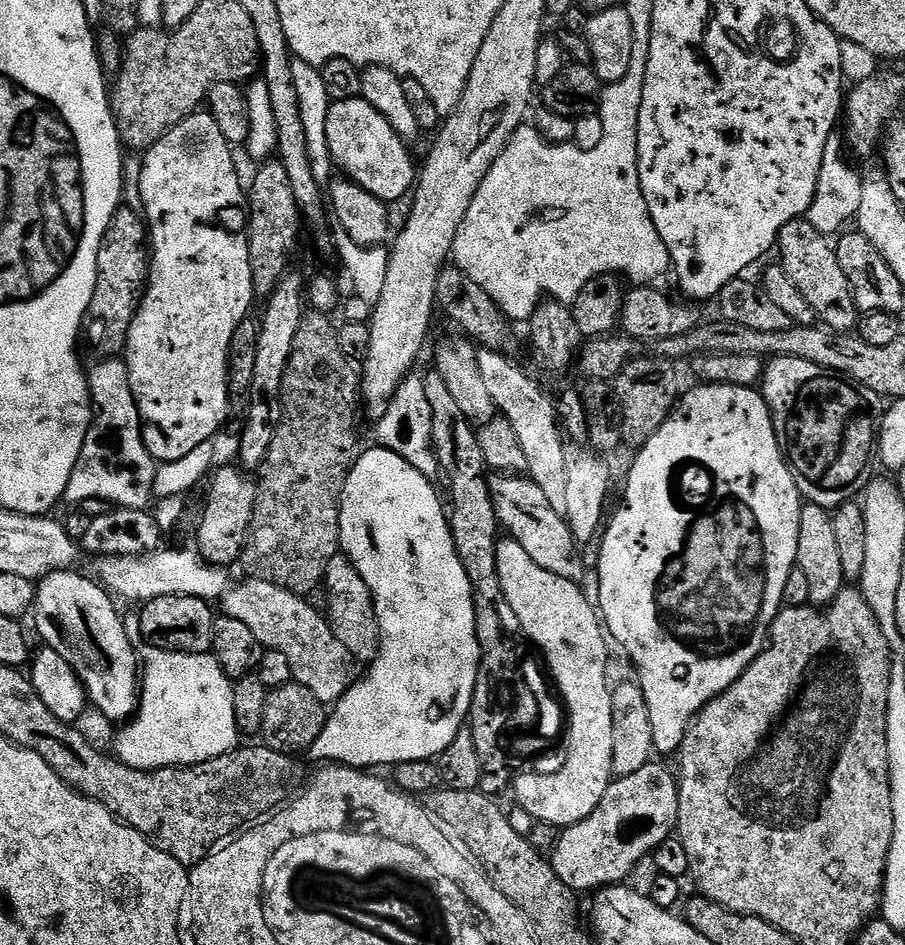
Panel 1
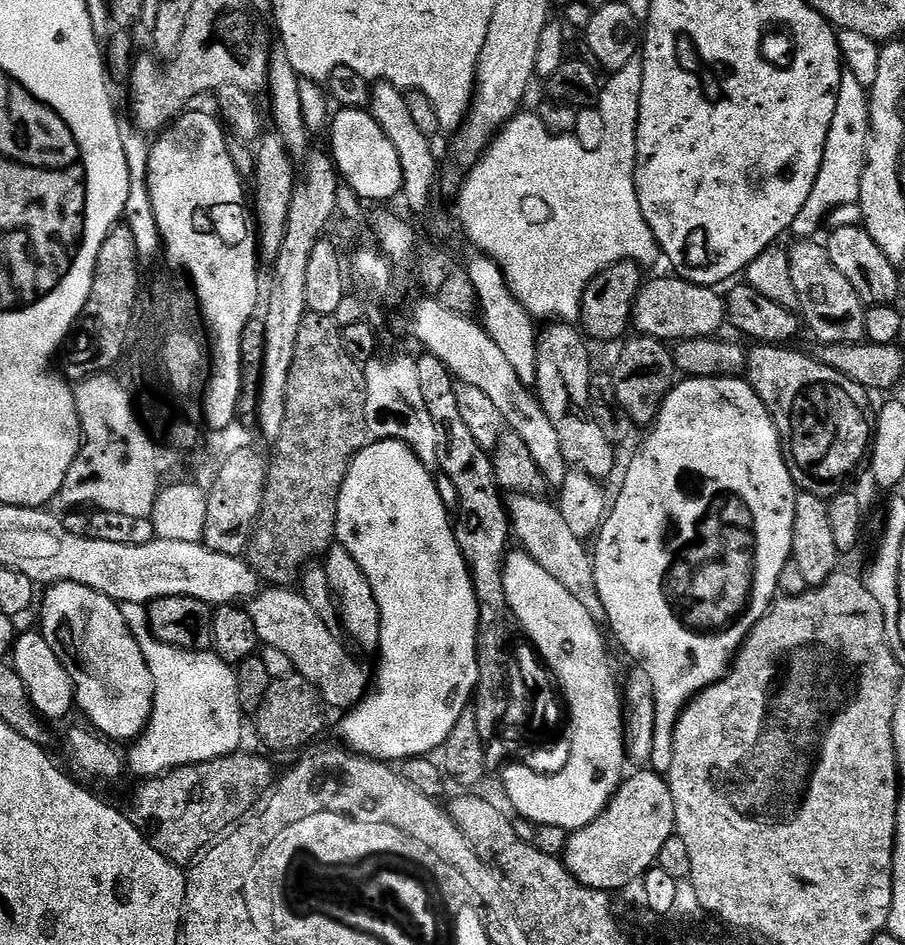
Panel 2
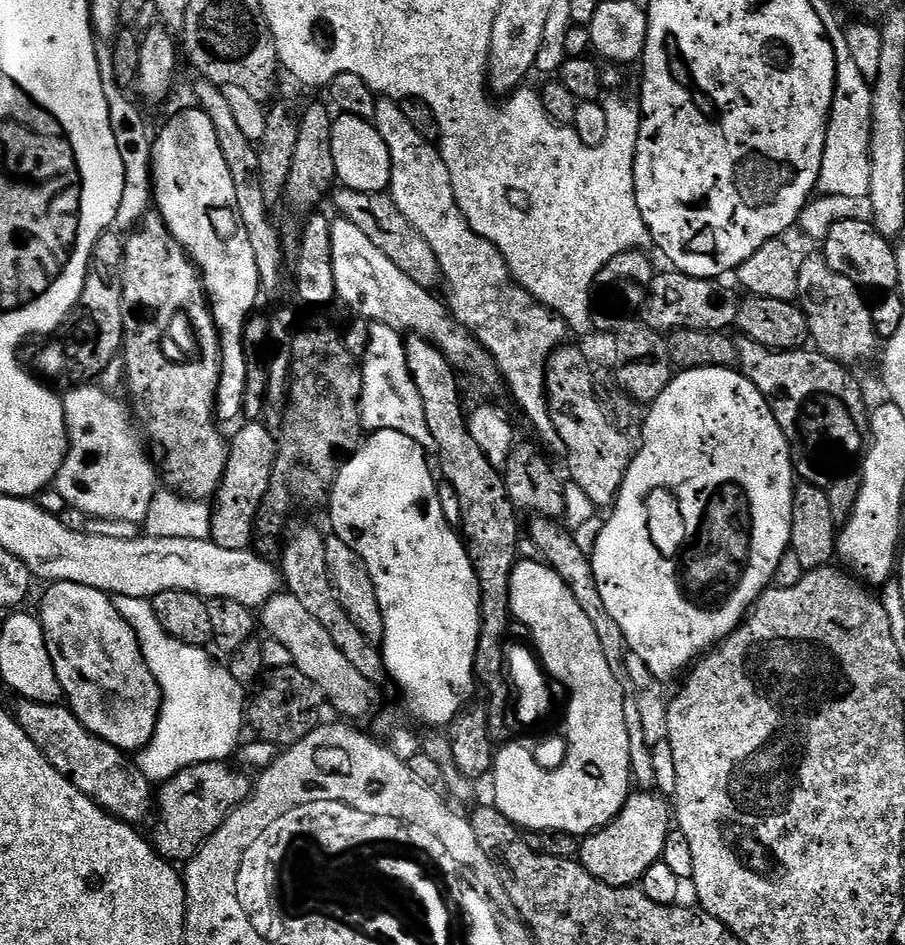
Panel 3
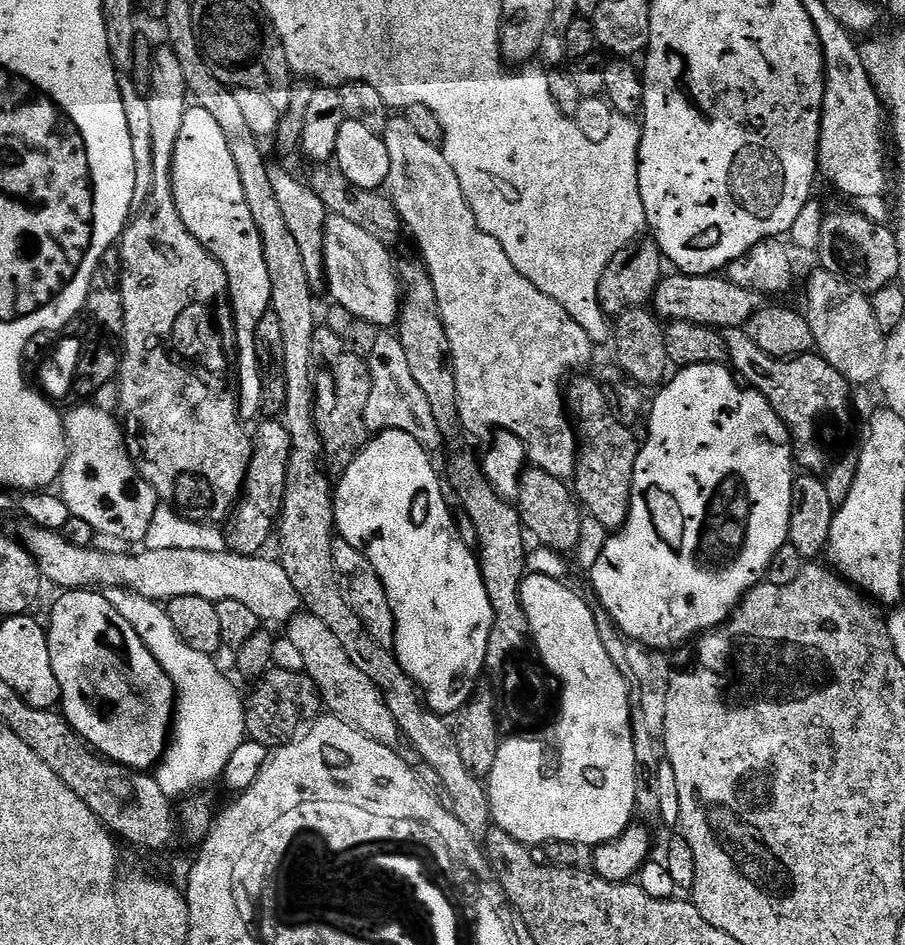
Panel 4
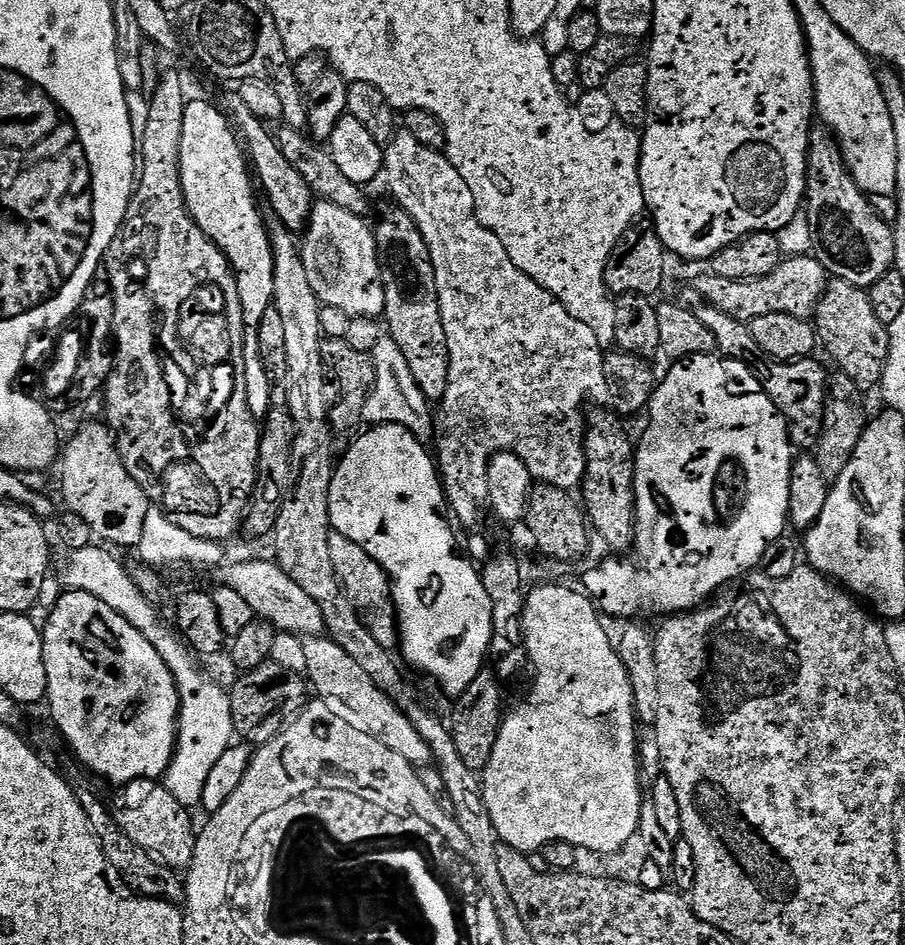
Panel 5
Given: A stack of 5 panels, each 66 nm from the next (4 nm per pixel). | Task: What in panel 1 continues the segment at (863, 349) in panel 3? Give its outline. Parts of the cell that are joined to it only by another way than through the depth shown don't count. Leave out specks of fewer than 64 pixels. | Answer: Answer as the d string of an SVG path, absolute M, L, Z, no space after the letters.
M801 218L782 226L779 252L783 275L788 276L798 290L802 290L802 298L810 302L817 321L829 332L851 333L858 324L858 309L852 297L850 282L846 282L846 274L842 274L842 266L838 266L833 241L816 230L807 219Z

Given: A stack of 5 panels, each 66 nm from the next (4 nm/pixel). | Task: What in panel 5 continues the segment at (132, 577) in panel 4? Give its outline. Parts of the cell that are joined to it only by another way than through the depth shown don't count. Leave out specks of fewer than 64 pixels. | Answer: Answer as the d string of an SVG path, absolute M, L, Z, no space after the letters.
M240 560L237 564L225 563L219 569L219 583L226 588L238 590L246 602L250 602L252 609L256 611L261 620L268 620L275 626L277 632L295 632L297 636L322 636L326 629L322 610L318 610L318 602L281 570L280 565L268 560Z

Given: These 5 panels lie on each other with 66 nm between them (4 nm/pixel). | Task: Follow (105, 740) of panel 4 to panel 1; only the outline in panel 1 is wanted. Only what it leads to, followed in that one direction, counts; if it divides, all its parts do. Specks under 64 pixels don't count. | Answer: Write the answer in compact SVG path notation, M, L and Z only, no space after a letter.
M76 570L51 572L39 581L34 601L36 628L40 631L43 643L53 648L70 664L80 677L87 692L91 707L96 707L108 720L127 721L136 715L140 707L140 689L142 687L142 665L137 645L130 642L125 617L116 613L113 597L95 579L87 580L79 576Z

